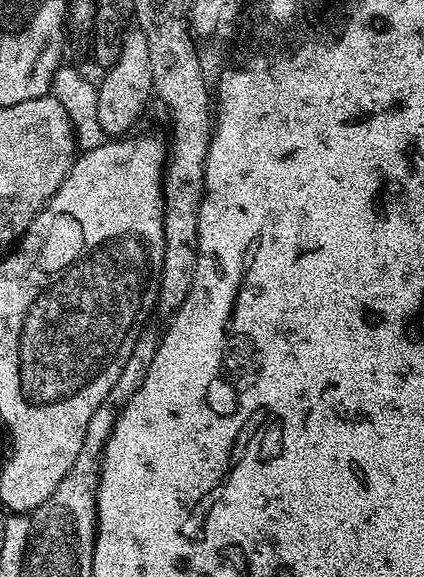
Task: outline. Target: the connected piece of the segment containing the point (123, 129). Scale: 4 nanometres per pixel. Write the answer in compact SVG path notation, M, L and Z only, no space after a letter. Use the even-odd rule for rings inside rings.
M135 26L125 27L122 32L122 50L118 62L104 73L104 81L96 89L98 100L98 122L105 137L124 138L140 120L144 107L148 104L148 95L154 92L152 71L150 70L150 50L146 50L146 34Z

